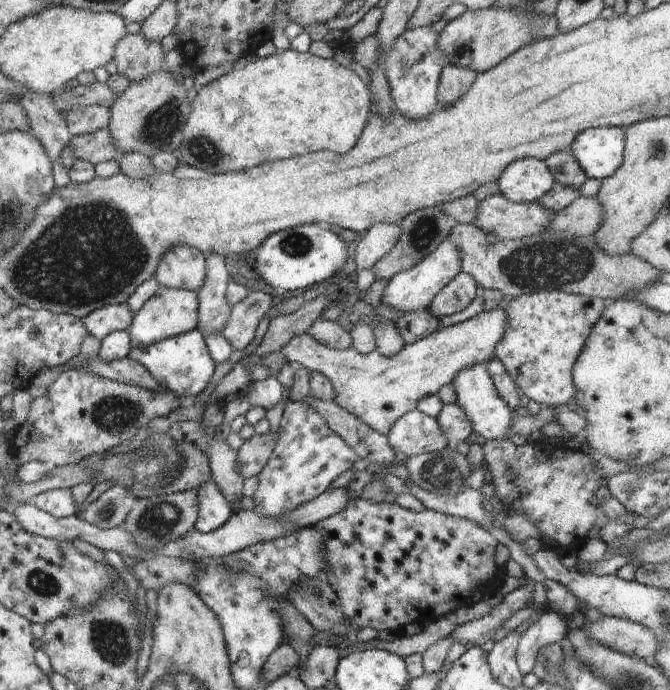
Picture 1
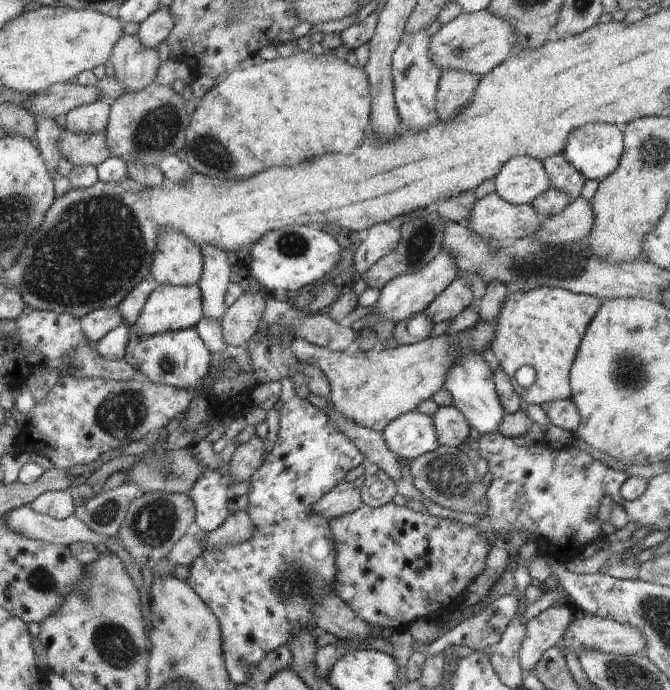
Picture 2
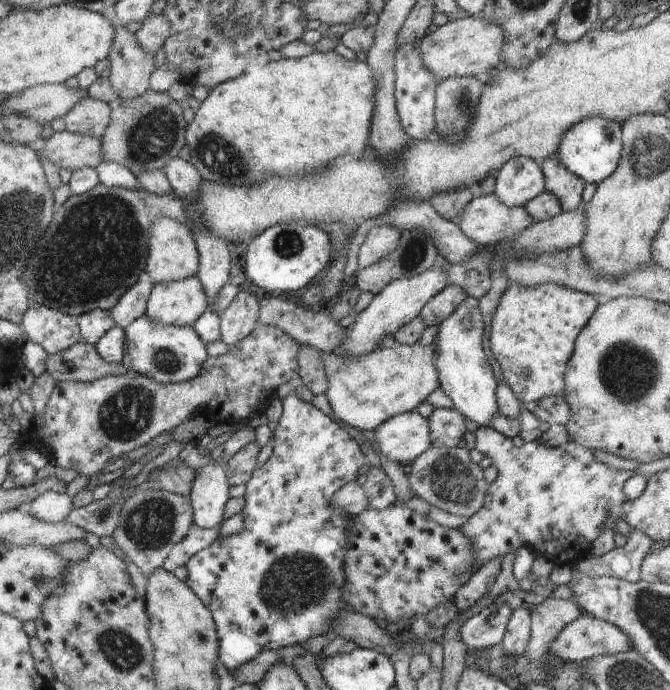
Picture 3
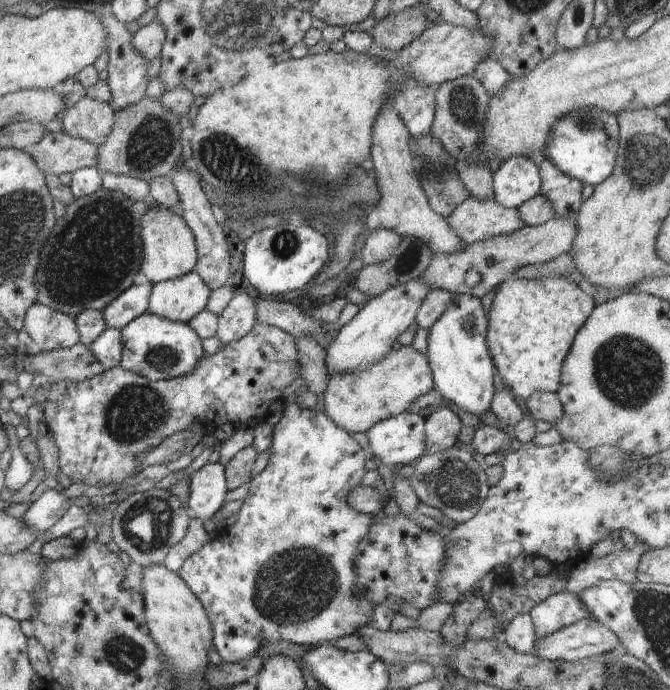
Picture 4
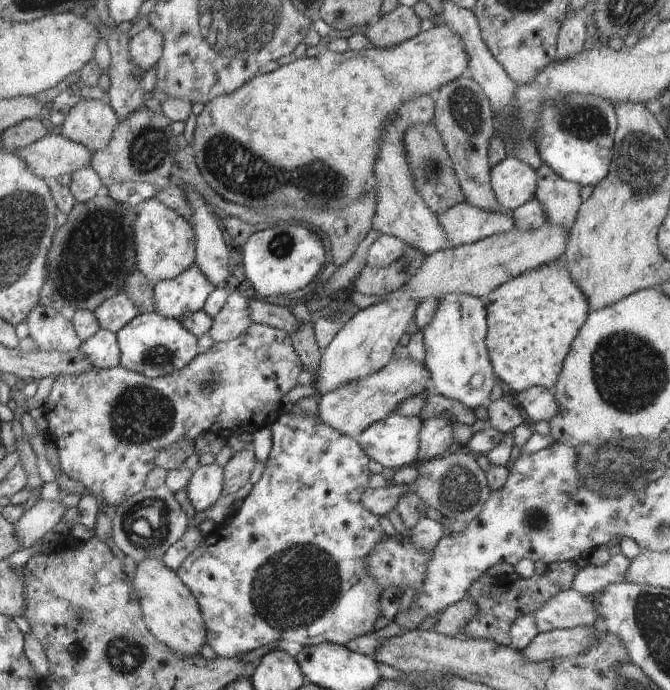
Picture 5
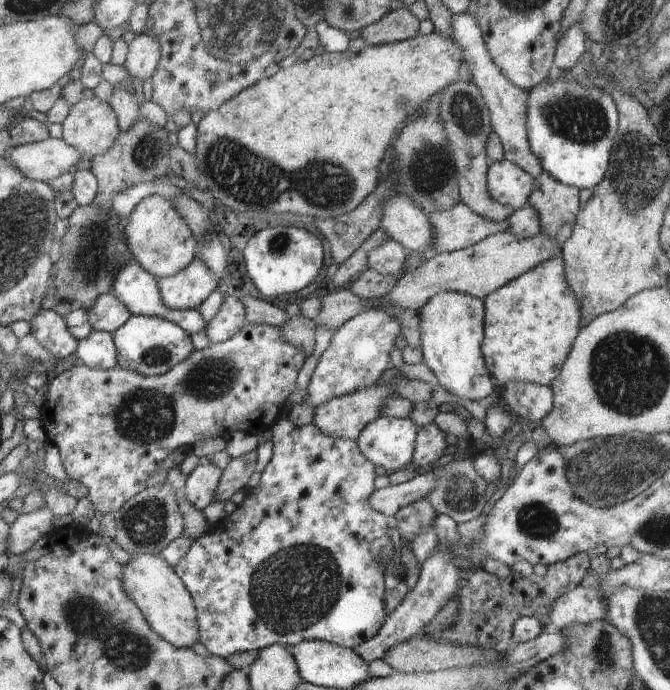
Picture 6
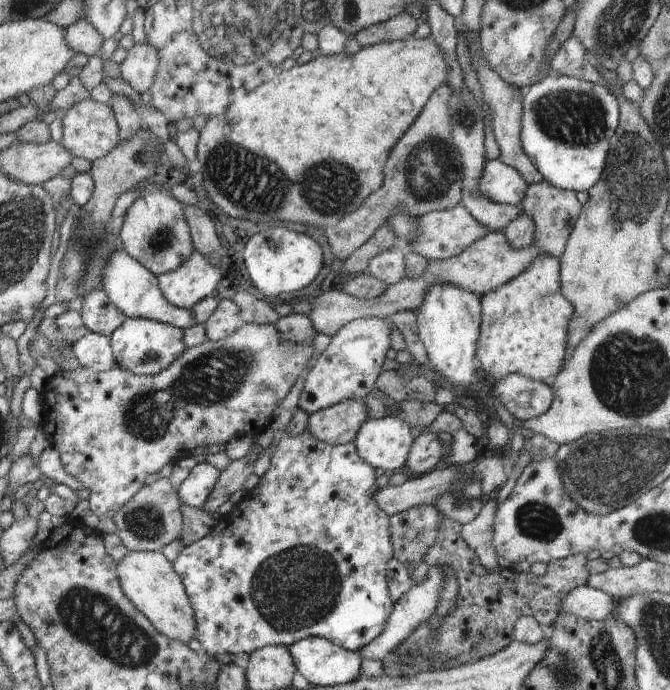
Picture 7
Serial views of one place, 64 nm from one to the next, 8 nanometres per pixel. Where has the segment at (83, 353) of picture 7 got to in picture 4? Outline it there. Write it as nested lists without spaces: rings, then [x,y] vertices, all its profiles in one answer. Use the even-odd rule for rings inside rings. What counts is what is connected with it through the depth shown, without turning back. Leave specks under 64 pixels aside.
[[[105,328],[93,344],[85,346],[85,350],[95,358],[95,362],[101,364],[103,372],[117,368],[121,364],[121,332]]]

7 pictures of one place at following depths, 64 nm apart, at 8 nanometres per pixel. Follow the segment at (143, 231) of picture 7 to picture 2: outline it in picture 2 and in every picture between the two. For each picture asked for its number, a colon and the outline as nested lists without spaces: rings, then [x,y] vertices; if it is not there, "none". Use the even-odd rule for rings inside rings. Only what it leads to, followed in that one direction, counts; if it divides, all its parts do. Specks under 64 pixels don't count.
2: [[[165,230],[155,242],[149,274],[159,286],[197,286],[203,274],[199,246],[177,230]]]
3: [[[157,218],[149,226],[149,240],[147,240],[147,262],[145,272],[151,278],[153,286],[167,284],[167,282],[181,282],[185,278],[193,278],[199,268],[199,252],[193,240],[193,234],[181,222],[173,218]]]
4: [[[161,206],[149,208],[143,214],[139,226],[141,226],[139,234],[141,234],[141,252],[143,252],[139,270],[153,286],[159,282],[169,282],[169,280],[181,278],[195,270],[195,266],[197,266],[195,238],[193,238],[193,232],[189,230],[187,222],[177,212],[171,212]]]
5: [[[149,198],[135,208],[133,242],[137,254],[137,270],[153,286],[161,280],[173,280],[195,264],[195,232],[177,212],[167,208],[157,198]]]
6: [[[157,194],[137,202],[133,212],[129,214],[125,224],[125,244],[129,248],[131,260],[137,262],[155,280],[179,274],[179,270],[187,268],[189,262],[197,256],[197,240],[187,228],[185,220],[165,196]]]

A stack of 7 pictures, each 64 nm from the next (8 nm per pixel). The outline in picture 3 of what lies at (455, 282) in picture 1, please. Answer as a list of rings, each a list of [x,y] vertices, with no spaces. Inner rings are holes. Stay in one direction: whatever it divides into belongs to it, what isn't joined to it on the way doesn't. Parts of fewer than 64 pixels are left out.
[[[447,286],[433,298],[429,298],[419,312],[419,320],[423,326],[439,326],[449,314],[453,314],[467,300],[465,292],[457,286]]]

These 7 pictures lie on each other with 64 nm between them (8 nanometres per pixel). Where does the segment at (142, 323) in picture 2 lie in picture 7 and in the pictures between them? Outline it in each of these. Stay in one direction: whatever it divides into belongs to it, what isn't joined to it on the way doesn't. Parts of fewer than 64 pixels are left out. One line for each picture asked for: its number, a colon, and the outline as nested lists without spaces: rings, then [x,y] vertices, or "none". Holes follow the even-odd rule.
3: [[[197,276],[151,288],[145,314],[161,326],[191,326],[207,312],[207,294]]]
4: [[[193,270],[181,278],[159,282],[151,288],[147,314],[157,314],[169,322],[187,324],[205,310],[211,290]]]
5: [[[193,264],[183,274],[173,280],[161,280],[153,284],[153,300],[155,314],[177,320],[191,312],[201,312],[205,300],[215,290],[215,286],[207,280],[207,276]]]
6: [[[195,256],[187,268],[169,278],[157,280],[161,302],[169,310],[197,310],[221,286],[221,280],[205,270],[203,262]]]
7: [[[191,252],[183,266],[161,274],[157,286],[167,304],[179,310],[191,310],[203,298],[217,292],[221,272],[215,270],[201,254]]]

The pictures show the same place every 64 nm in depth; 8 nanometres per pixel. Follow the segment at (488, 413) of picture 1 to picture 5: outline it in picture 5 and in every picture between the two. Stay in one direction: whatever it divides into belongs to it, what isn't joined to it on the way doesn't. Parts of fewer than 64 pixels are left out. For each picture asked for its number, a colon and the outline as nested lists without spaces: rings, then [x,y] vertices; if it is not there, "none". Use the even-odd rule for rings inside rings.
2: [[[467,352],[463,354],[445,374],[443,390],[449,392],[453,406],[463,414],[463,418],[469,422],[471,428],[475,428],[479,434],[495,434],[501,418],[505,416],[497,392],[495,392],[495,380],[493,380],[493,370],[489,370],[487,362],[483,360],[481,354]]]
3: [[[467,298],[453,314],[449,314],[439,326],[433,338],[433,366],[437,372],[439,388],[445,396],[455,404],[455,410],[469,420],[473,420],[479,428],[489,426],[489,418],[497,416],[495,392],[497,382],[493,380],[491,366],[483,354],[481,338],[483,338],[483,318],[479,314],[475,298]]]
4: [[[457,294],[451,302],[449,310],[429,328],[427,336],[427,362],[433,376],[433,388],[457,408],[481,416],[489,410],[493,400],[493,374],[495,366],[491,356],[487,354],[485,334],[487,334],[487,318],[483,316],[481,298]]]
5: [[[445,294],[437,298],[437,308],[431,322],[421,330],[425,358],[423,366],[431,374],[431,392],[461,402],[463,406],[477,410],[483,400],[489,398],[497,376],[493,374],[493,366],[489,360],[489,352],[485,346],[487,338],[487,312],[479,298]]]

